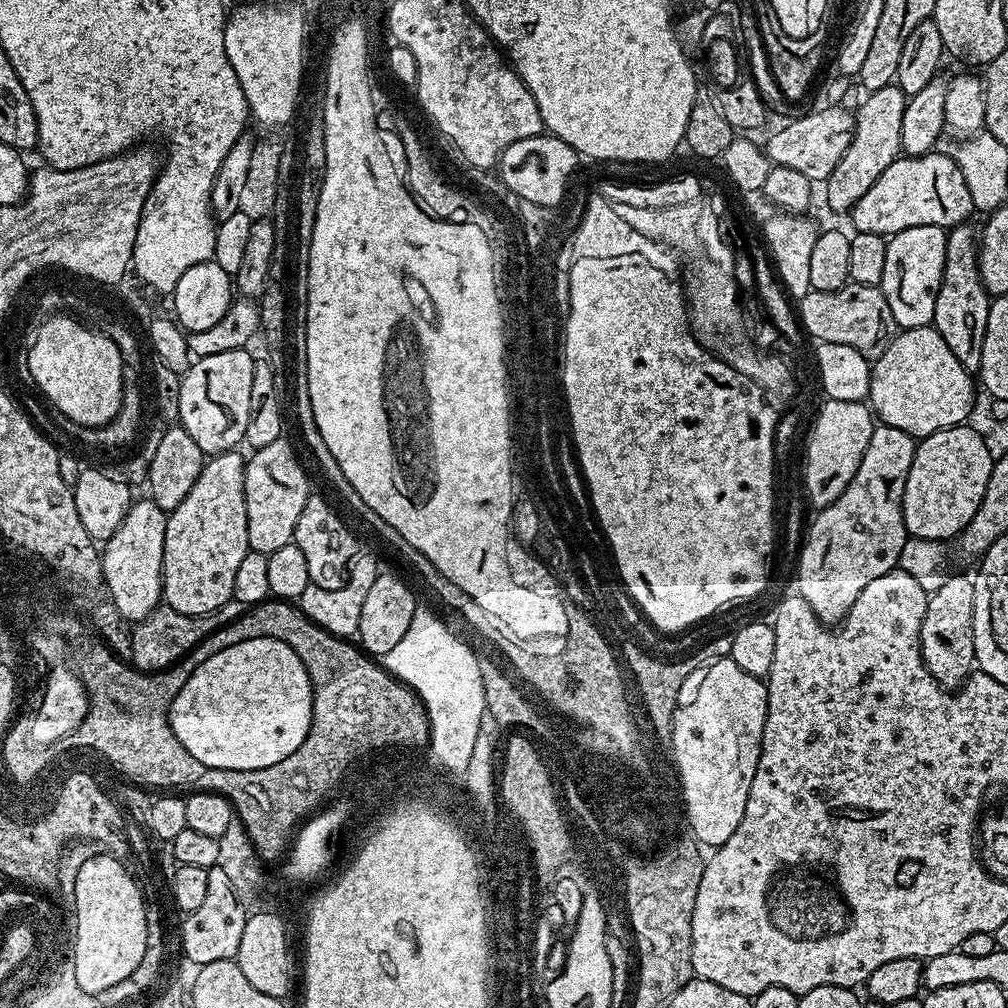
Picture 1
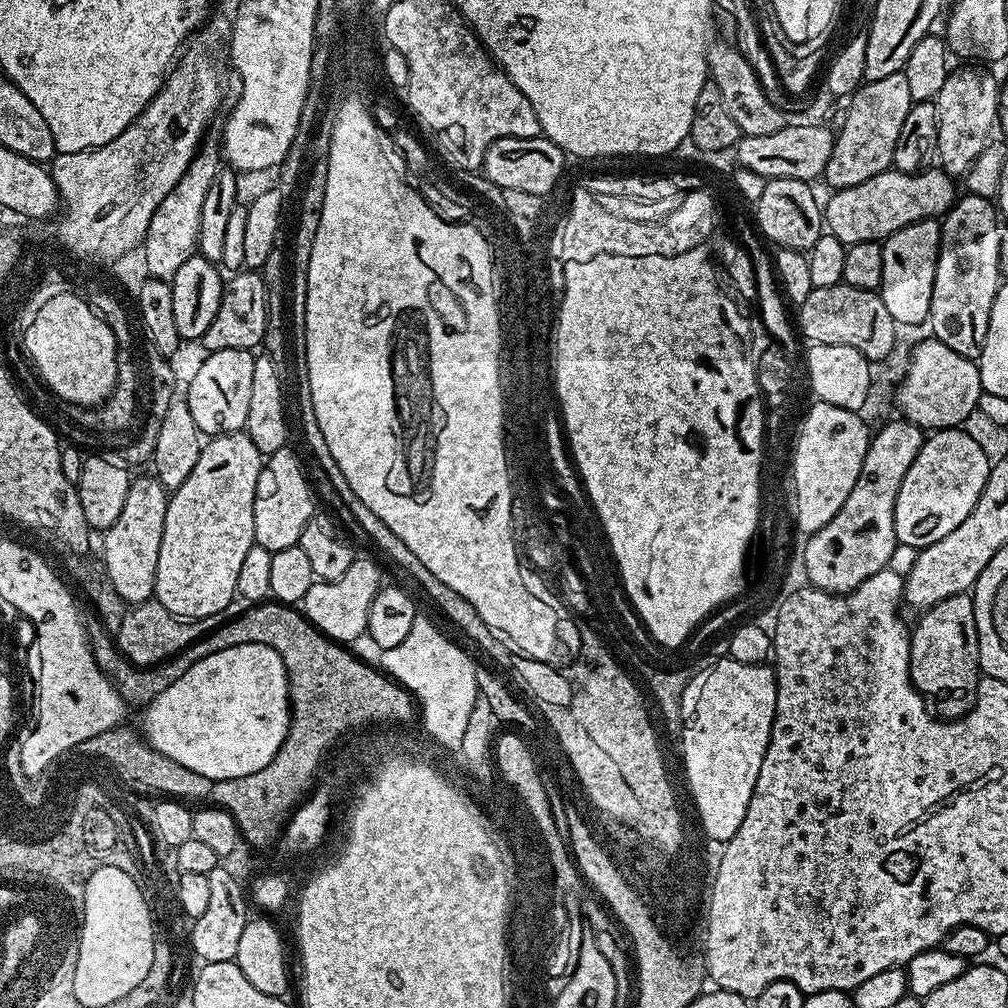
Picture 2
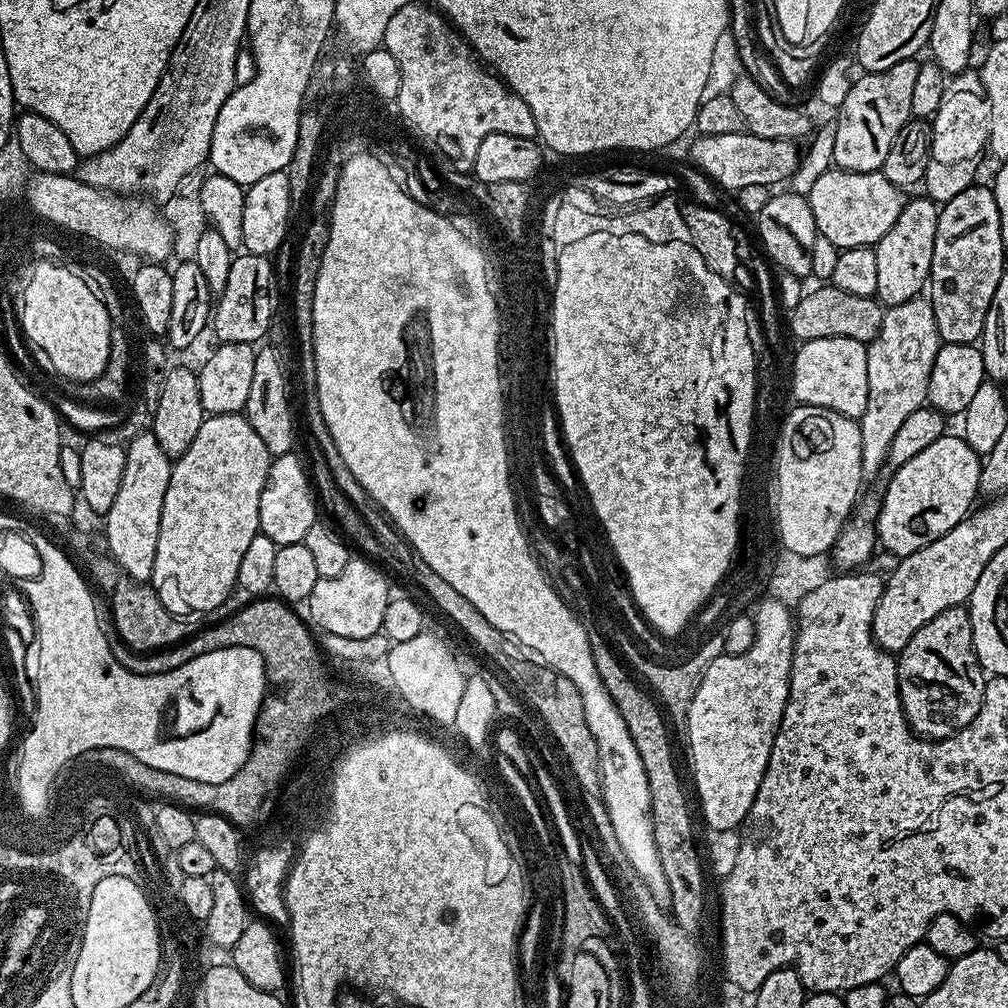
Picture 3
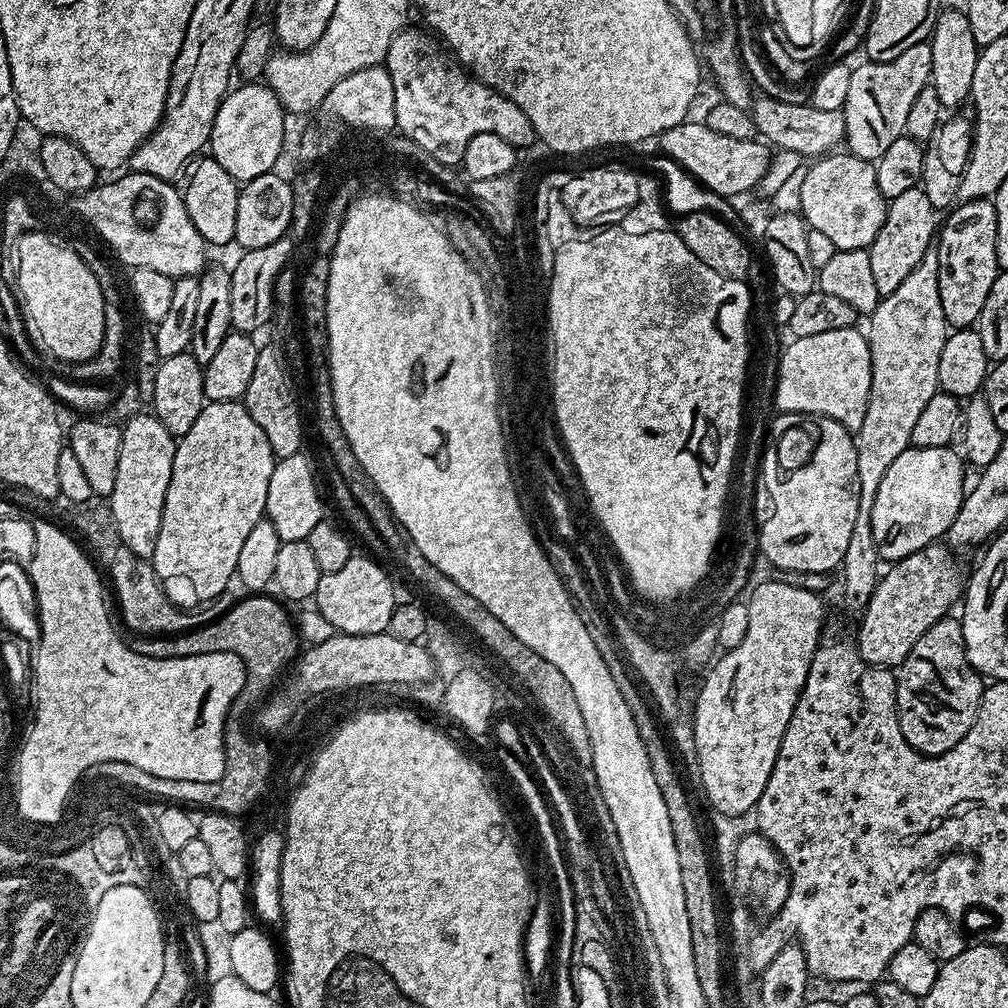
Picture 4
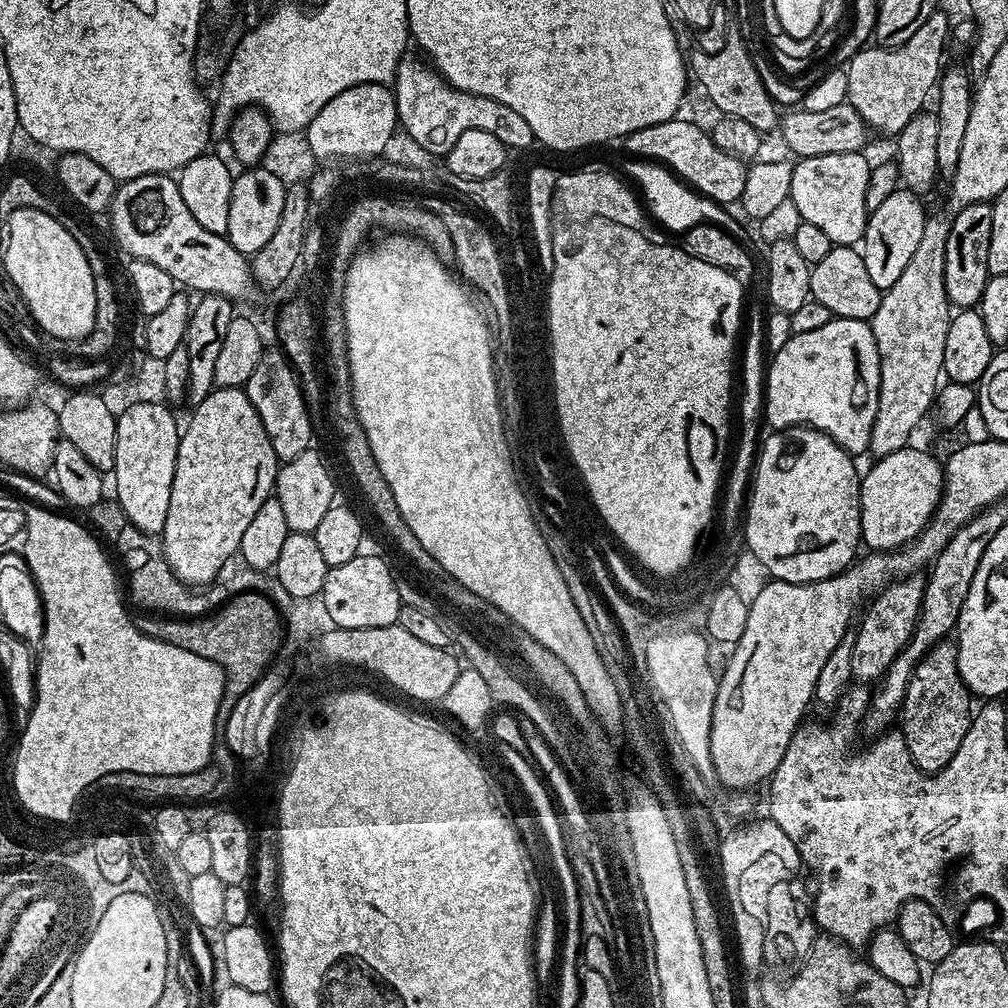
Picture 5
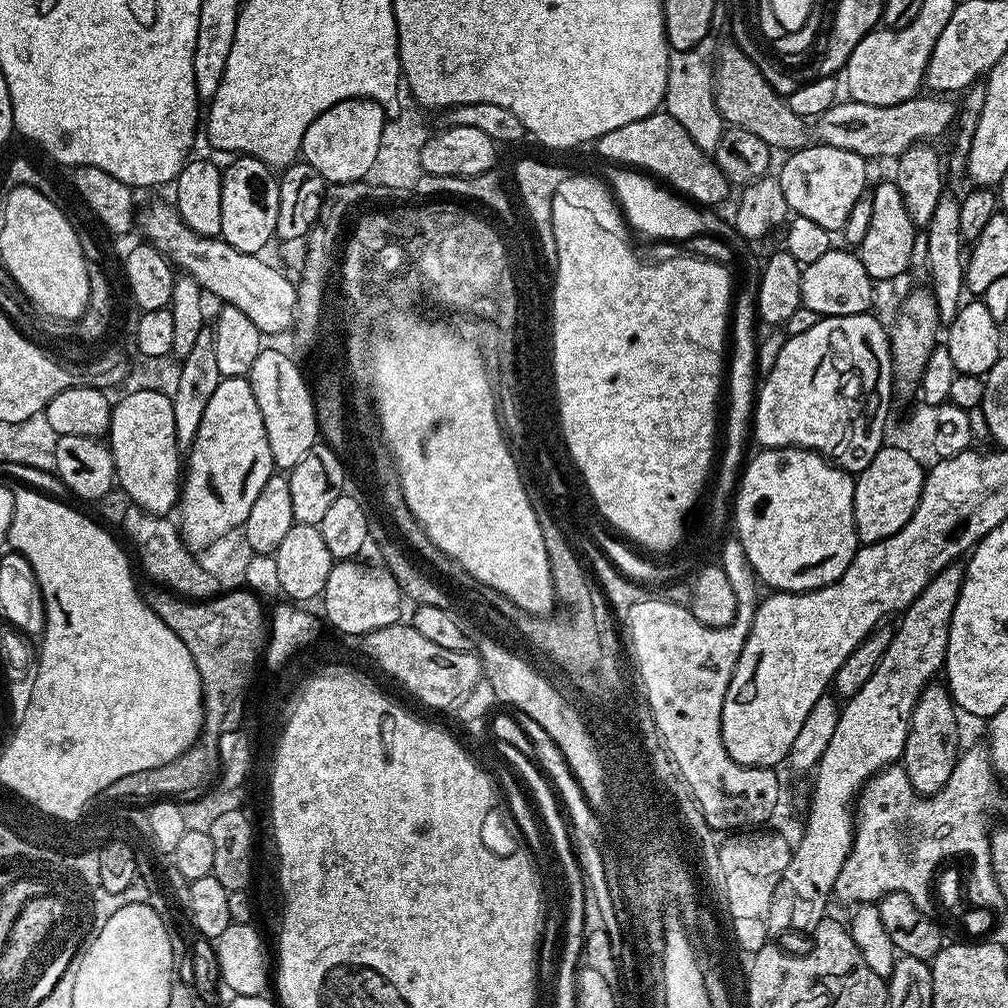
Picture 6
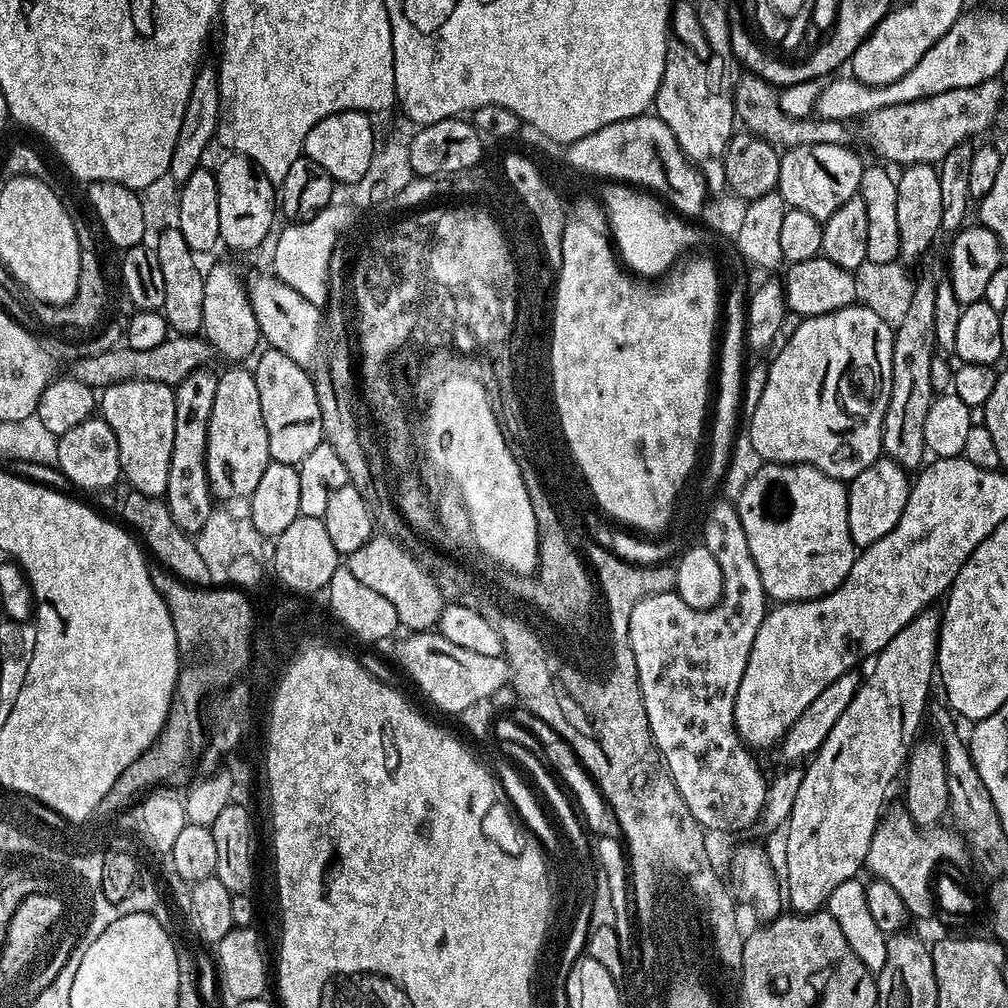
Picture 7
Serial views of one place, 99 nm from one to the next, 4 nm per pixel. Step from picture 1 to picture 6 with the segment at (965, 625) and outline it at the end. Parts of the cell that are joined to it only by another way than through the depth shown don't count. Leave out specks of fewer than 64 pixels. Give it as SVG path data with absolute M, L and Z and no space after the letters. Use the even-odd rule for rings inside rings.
M932 682L921 692L913 708L902 757L902 767L910 778L914 790L922 796L933 796L950 782L954 766L962 751L960 744L960 724L956 721L958 709L952 694L943 683Z

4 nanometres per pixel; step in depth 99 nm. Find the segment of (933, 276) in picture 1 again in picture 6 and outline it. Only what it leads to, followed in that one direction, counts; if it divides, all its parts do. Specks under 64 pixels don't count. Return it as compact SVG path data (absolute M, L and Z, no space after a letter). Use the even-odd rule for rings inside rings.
M895 182L880 184L874 188L870 192L873 200L870 226L858 245L858 255L862 266L866 266L866 274L870 274L874 282L880 282L902 275L911 266L912 251L915 248L917 251L918 248L918 226L912 221L910 214L906 214L906 202L902 202L902 194Z

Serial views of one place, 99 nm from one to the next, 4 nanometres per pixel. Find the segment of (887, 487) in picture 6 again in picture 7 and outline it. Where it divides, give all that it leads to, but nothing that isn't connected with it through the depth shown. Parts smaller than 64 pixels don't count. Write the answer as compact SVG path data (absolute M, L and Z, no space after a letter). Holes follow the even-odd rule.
M889 459L876 460L862 474L858 474L847 485L848 490L848 517L850 518L850 534L857 549L870 547L878 538L890 534L902 518L902 510L906 510L910 476L902 465Z

